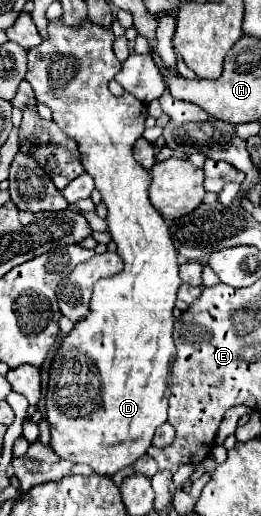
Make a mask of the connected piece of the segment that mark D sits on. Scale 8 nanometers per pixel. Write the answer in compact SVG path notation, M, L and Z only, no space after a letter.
M62 19L48 21L48 37L38 47L28 49L26 81L32 85L36 99L52 109L54 123L70 139L78 143L80 161L94 177L96 189L108 207L108 233L116 243L118 255L124 259L124 269L112 277L100 279L94 285L90 311L80 319L70 333L62 333L60 345L50 365L50 379L46 391L46 419L50 423L50 445L72 463L88 463L100 475L114 475L132 465L152 445L154 431L166 423L170 397L170 367L176 357L172 339L172 309L176 291L182 285L178 277L178 263L168 225L162 215L154 211L148 196L151 175L134 157L132 145L144 133L144 119L148 107L134 95L112 95L108 81L120 71L120 61L112 51L116 35L112 29L90 23L68 27Z

